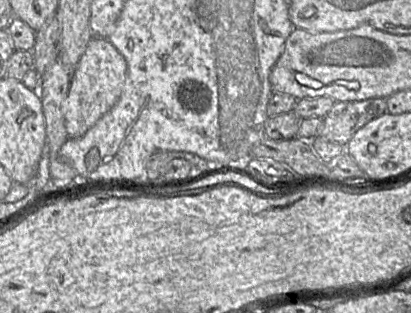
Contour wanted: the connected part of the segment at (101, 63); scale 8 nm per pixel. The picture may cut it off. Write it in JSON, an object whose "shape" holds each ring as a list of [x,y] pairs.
{"shape":[[[93,37],[72,71],[71,84],[64,101],[65,127],[69,138],[83,136],[120,98],[128,75],[123,55],[106,38]]]}

